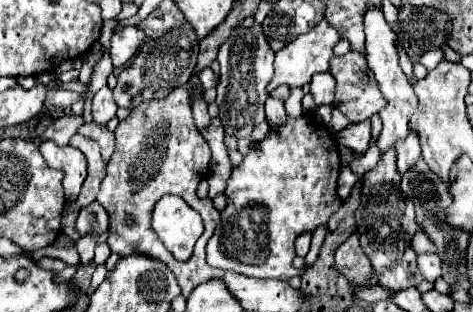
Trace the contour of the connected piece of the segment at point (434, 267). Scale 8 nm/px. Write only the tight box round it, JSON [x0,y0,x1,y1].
[418,253,442,283]

